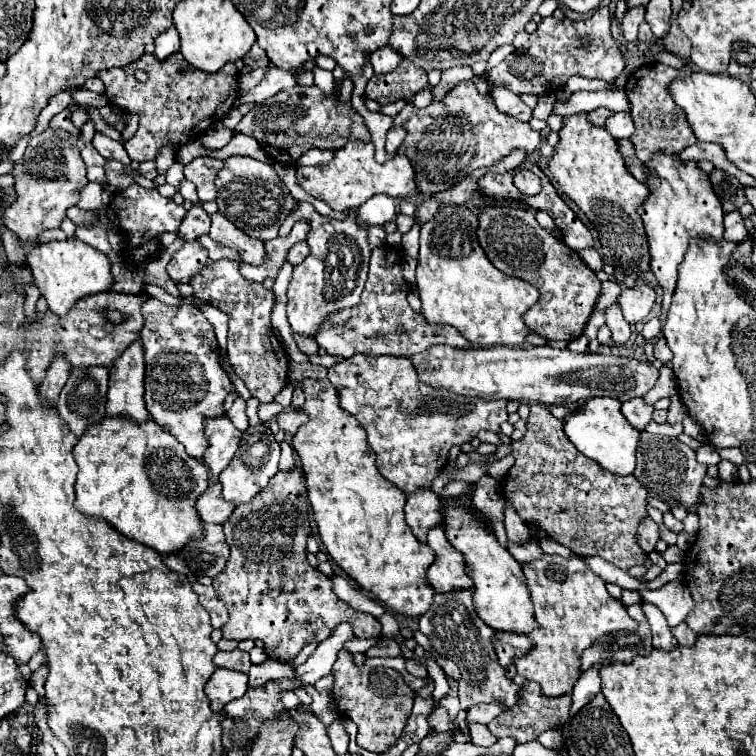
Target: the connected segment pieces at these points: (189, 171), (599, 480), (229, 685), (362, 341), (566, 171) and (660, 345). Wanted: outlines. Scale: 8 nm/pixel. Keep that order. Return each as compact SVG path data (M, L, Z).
M194 158L190 164L186 164L184 176L186 180L196 184L202 202L210 202L216 198L214 178L220 168L222 168L222 160L216 158Z
M544 404L530 406L526 434L522 440L512 442L512 456L516 458L516 462L502 480L504 502L512 504L516 508L516 514L526 524L538 526L540 530L546 532L548 538L564 544L566 548L580 556L602 556L604 560L612 562L622 570L628 570L630 566L636 564L644 564L648 556L636 544L636 528L644 520L644 516L648 516L646 490L632 474L618 476L604 470L598 462L592 462L592 458L584 458L584 454L580 454L576 446L568 442L562 424L564 422L556 418Z
M216 668L210 680L206 682L206 694L210 698L212 710L220 712L228 702L244 696L248 690L248 674L240 674L236 670Z
M384 244L382 248L372 250L370 274L362 292L362 300L354 308L344 308L336 314L330 314L316 334L316 342L334 356L350 358L354 354L366 356L412 356L428 350L430 346L448 344L456 350L472 348L472 344L452 326L430 326L422 314L414 314L406 294L410 286L402 278L402 250Z
M586 112L566 116L558 136L560 142L556 144L548 162L558 188L586 214L594 226L602 246L600 256L614 268L610 280L618 282L622 288L640 284L640 276L650 268L646 232L638 214L638 208L648 198L648 186L636 182L636 178L624 166L618 142L604 126L592 126Z
M660 336L660 338L656 340L656 344L654 344L654 356L656 356L658 360L662 360L664 364L670 362L672 352L670 352L670 348L668 348L668 344L666 344L666 340L664 340L664 336Z

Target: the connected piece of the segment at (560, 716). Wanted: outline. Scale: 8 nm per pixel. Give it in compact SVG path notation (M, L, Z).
M526 682L520 688L520 698L524 698L524 702L520 702L520 706L512 706L512 710L506 710L504 714L500 714L498 718L494 718L488 724L488 730L496 736L496 738L514 738L516 742L532 742L536 740L544 730L556 728L556 724L564 726L568 720L568 712L570 712L570 696L560 696L560 698L546 698L540 690L540 686L536 682Z

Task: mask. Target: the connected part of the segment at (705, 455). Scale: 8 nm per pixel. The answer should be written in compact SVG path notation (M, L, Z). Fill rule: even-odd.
M704 444L698 448L696 458L698 458L698 462L704 464L704 466L710 466L710 464L718 464L718 462L720 462L718 452L716 452L712 446L704 446Z

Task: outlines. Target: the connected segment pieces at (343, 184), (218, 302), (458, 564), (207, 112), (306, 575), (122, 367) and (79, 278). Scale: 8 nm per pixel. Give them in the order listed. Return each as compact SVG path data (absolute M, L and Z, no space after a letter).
M348 142L344 148L336 150L334 160L322 166L300 166L296 168L298 184L306 190L306 194L324 200L332 210L350 212L364 204L374 194L388 194L390 198L402 198L414 202L418 198L418 186L414 182L414 170L408 162L408 156L396 156L390 162L378 164L374 158L372 142Z
M226 258L212 262L202 270L202 274L196 274L190 286L196 298L210 302L214 308L230 316L228 360L254 398L260 402L272 402L274 396L288 384L288 370L284 370L284 350L270 324L270 314L276 304L274 292L264 288L260 282L248 282L248 278L240 274L240 262Z
M446 524L434 526L428 532L426 542L436 552L436 560L428 570L428 582L434 590L450 592L456 588L472 588L472 580L464 570L462 554L446 538Z
M144 54L144 58L140 58L140 62L134 64L134 70L144 70L148 74L148 80L144 84L138 84L132 74L126 74L126 70L128 68L104 70L100 72L98 78L104 82L106 98L114 106L140 114L140 128L128 142L124 142L126 152L136 162L156 160L156 154L160 152L162 146L166 144L182 146L190 138L200 136L192 132L196 132L206 122L214 126L222 116L230 112L234 98L238 96L234 64L222 66L216 74L204 74L202 70L192 68L186 62L186 74L184 70L180 70L178 74L178 68L170 66L170 62L156 62L156 56Z
M292 466L290 470L278 470L278 474L268 482L266 490L256 494L252 502L244 506L236 506L228 522L224 524L226 542L230 546L230 558L216 578L212 578L212 586L218 592L218 598L228 608L228 622L222 626L224 638L234 640L262 640L268 658L288 662L296 658L298 652L310 642L326 640L332 630L340 622L348 622L354 628L356 638L378 638L382 632L380 622L364 612L356 612L346 602L338 600L332 592L332 580L324 576L320 570L312 568L306 558L306 540L310 536L308 522L308 496L306 496L306 478L300 466Z
M140 340L130 344L110 368L106 416L124 416L136 422L150 418L144 406L144 352Z
M68 238L66 242L46 242L44 246L32 250L32 254L28 256L28 266L32 270L34 284L46 298L50 312L56 316L68 314L68 310L80 298L96 292L106 292L114 284L114 276L110 272L110 262L106 254L76 238Z

